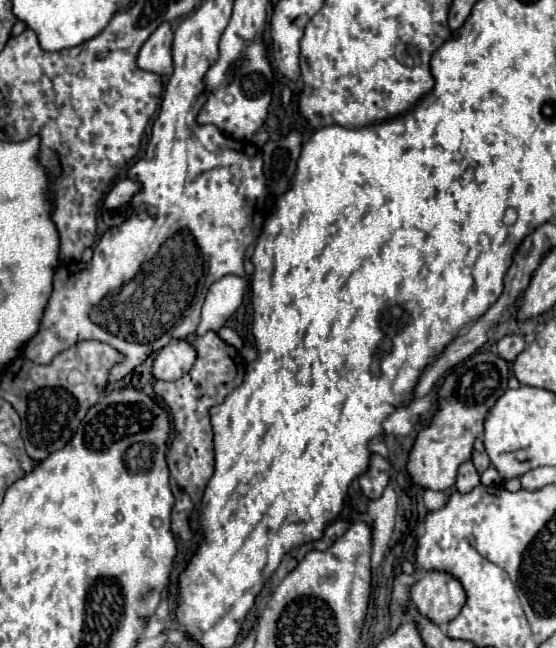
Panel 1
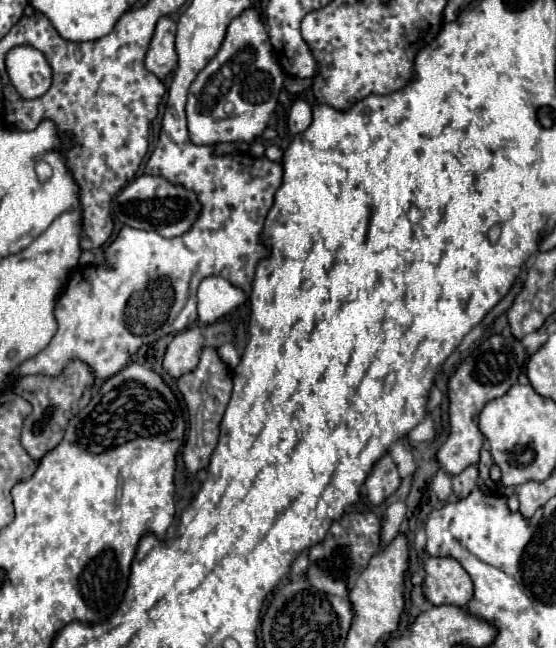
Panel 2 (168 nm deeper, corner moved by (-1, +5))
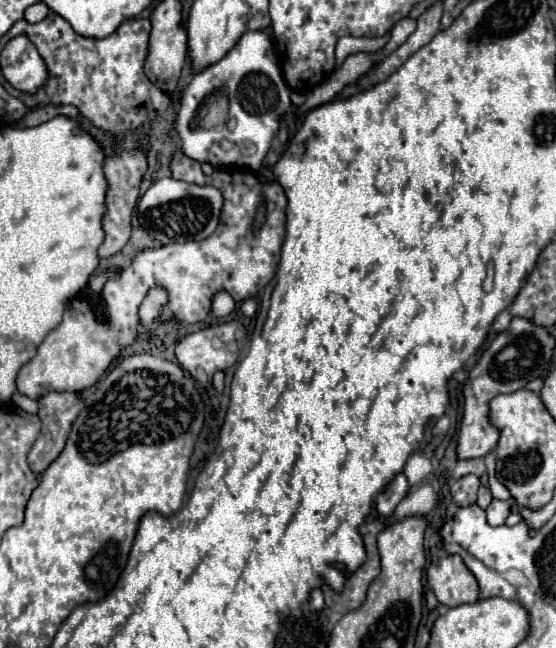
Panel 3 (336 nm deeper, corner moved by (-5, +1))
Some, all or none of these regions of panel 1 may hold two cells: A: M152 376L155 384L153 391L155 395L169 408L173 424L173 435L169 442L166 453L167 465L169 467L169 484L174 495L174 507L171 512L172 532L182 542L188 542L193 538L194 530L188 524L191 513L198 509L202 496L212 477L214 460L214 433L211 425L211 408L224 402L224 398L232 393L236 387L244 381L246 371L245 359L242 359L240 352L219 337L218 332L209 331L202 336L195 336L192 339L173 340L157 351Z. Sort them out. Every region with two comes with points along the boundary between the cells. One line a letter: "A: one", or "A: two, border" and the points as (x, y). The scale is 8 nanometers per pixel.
A: two, border (191, 339), (191, 345), (196, 353), (192, 366), (180, 378), (175, 380), (154, 380)

